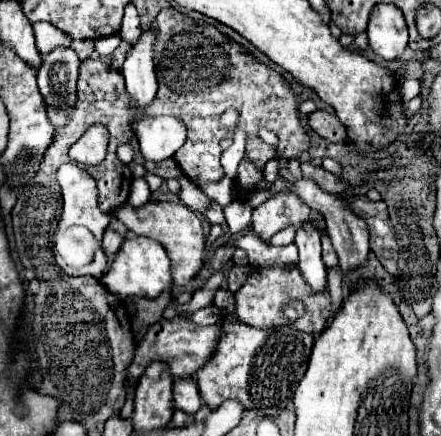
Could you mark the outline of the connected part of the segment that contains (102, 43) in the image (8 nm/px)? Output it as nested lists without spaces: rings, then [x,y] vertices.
[[[111,34],[111,36],[105,36],[105,38],[97,38],[95,40],[95,52],[99,56],[109,56],[113,54],[113,50],[121,44],[121,38],[119,34]]]

